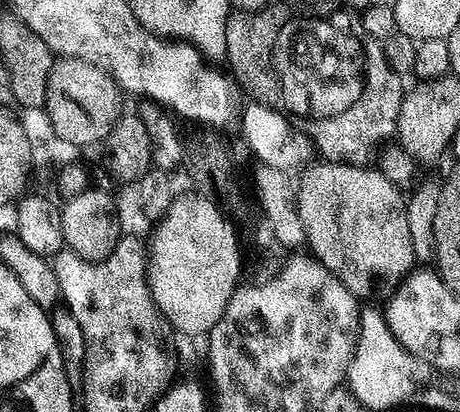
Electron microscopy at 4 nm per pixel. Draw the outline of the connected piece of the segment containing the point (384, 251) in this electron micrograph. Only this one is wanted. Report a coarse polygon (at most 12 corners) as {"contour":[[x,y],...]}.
{"contour":[[305,166],[309,252],[356,298],[416,265],[399,186],[377,167]]}

